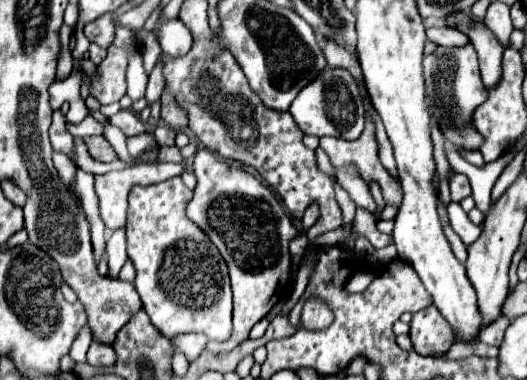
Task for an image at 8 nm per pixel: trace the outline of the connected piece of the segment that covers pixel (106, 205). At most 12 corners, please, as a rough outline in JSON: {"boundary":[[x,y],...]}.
{"boundary":[[133,164],[95,176],[107,228],[125,226],[135,184],[181,176],[183,164]]}

